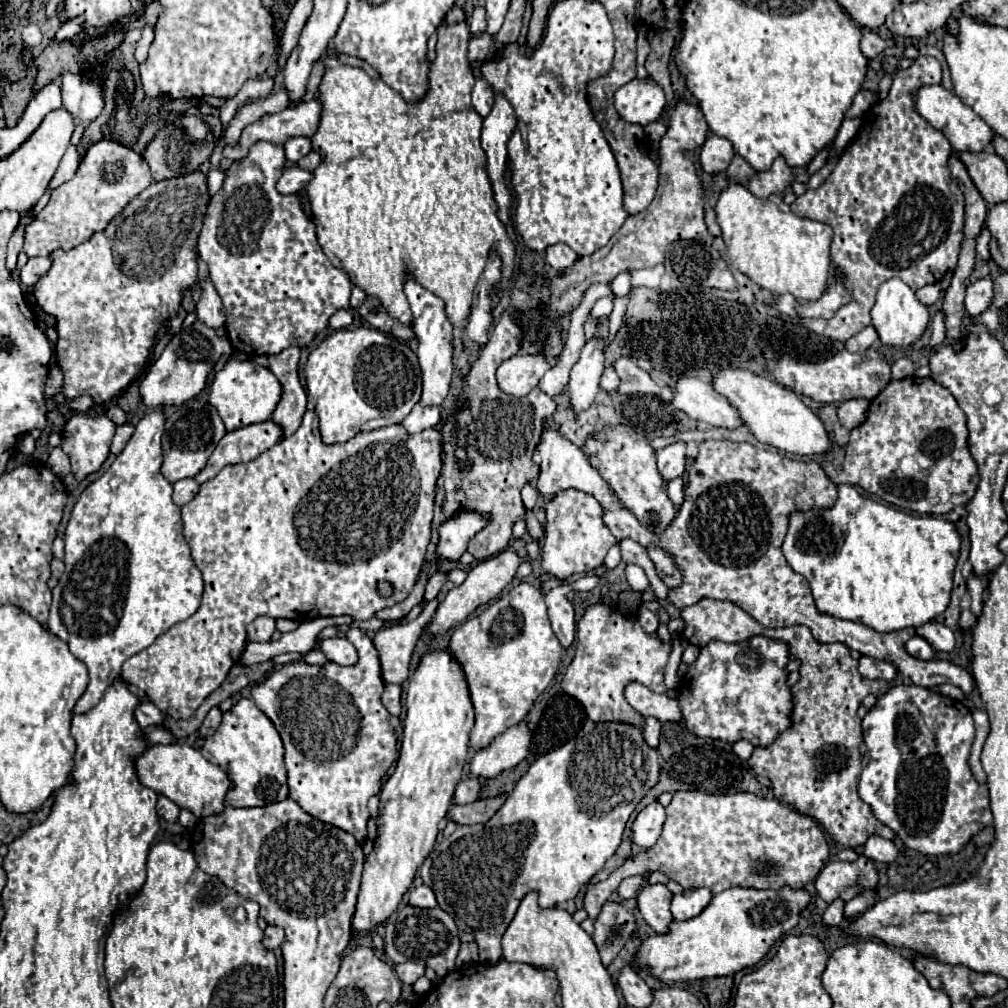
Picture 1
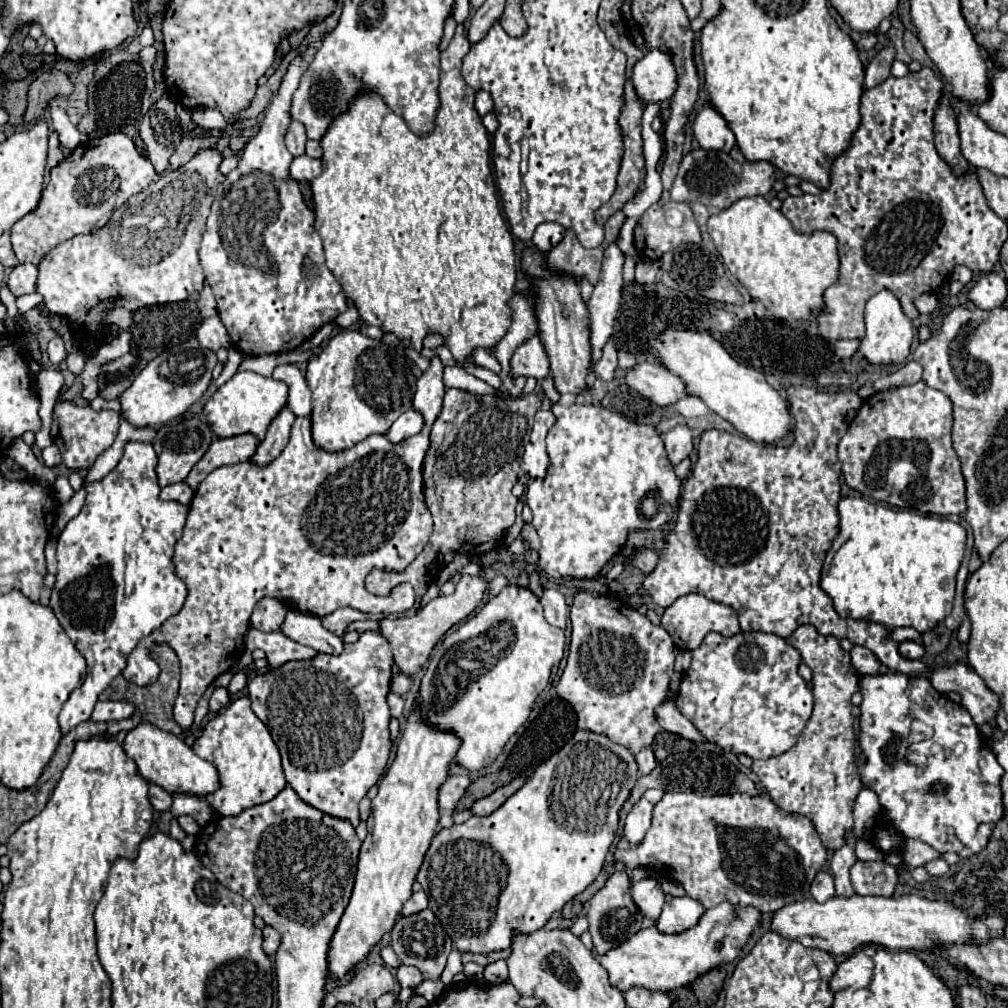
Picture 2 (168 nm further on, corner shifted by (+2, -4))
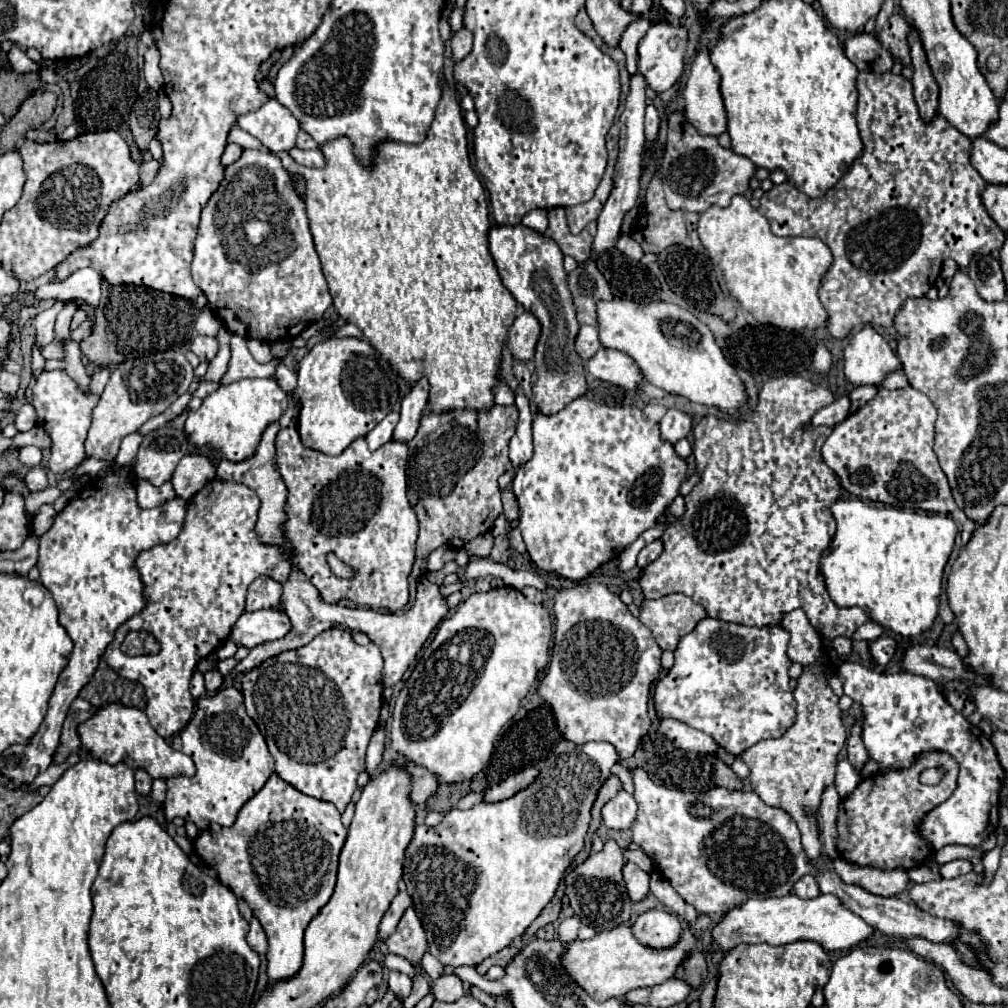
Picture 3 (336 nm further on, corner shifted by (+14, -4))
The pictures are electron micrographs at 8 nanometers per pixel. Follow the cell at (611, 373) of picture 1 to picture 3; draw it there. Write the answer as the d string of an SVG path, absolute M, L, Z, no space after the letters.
M580 326L578 338L576 338L576 352L580 354L580 358L584 362L588 362L600 348L600 340L598 340L598 328L596 326Z

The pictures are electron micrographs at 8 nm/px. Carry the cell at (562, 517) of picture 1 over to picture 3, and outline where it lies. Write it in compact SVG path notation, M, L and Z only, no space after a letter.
M584 396L572 400L566 408L562 408L558 414L542 414L542 412L536 412L534 416L534 422L532 422L532 432L534 432L534 456L516 470L516 476L514 476L514 482L512 482L512 490L518 498L518 504L520 504L520 518L518 518L518 528L524 536L524 542L526 542L526 548L528 548L528 554L532 558L532 562L536 564L538 570L544 570L544 572L556 572L568 580L584 580L588 578L600 564L616 558L618 552L622 552L626 546L630 546L642 532L646 532L648 528L656 526L656 518L666 510L666 506L678 496L678 488L680 484L688 478L688 468L686 468L686 462L682 458L678 458L674 454L674 448L672 444L668 442L662 442L660 440L660 430L658 430L658 424L648 420L642 410L634 408L634 406L626 406L626 408L618 408L618 406L606 406L606 404L598 404L594 400L588 400Z

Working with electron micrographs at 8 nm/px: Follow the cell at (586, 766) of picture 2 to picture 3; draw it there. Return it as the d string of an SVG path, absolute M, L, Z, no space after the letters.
M562 740L554 752L550 754L550 758L544 762L540 774L536 776L536 780L520 790L518 794L514 794L512 798L508 800L502 800L498 804L476 804L472 806L470 810L450 810L444 820L434 826L434 828L428 828L428 826L416 826L416 832L414 832L414 838L406 850L406 862L404 862L404 882L408 886L408 894L412 898L412 904L414 904L414 910L418 914L418 918L422 920L422 926L426 930L426 936L428 936L428 952L432 956L436 956L444 966L476 966L478 962L482 962L484 958L500 952L502 948L510 946L512 942L516 942L518 938L522 938L522 934L526 932L526 928L540 916L540 912L546 908L546 904L554 898L556 890L558 890L558 884L560 880L564 878L566 870L570 868L570 864L574 862L574 858L582 852L584 848L584 842L586 842L586 832L588 832L588 826L590 826L590 808L594 806L594 800L596 800L596 794L600 790L600 786L612 776L612 766L618 762L618 754L614 750L614 746L610 746L608 742L588 742L584 746L578 746L570 740Z

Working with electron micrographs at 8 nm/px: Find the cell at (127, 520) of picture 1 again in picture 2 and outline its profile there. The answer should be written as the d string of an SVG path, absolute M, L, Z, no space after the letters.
M126 444L124 456L118 466L100 482L92 482L86 486L88 496L82 512L74 516L58 536L58 572L50 596L50 606L58 616L62 628L68 632L68 636L88 662L88 676L84 684L70 692L70 698L64 702L58 716L62 734L68 734L74 726L90 718L98 696L124 670L128 654L134 650L140 638L148 636L166 618L180 612L186 600L188 590L186 584L178 576L174 576L172 554L174 544L182 536L188 506L180 502L162 502L158 498L160 486L154 470L156 462L158 458L152 444Z

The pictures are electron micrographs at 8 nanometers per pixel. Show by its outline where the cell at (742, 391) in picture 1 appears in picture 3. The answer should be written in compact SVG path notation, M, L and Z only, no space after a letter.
M628 300L598 302L598 330L602 346L628 354L640 366L644 378L666 392L684 396L696 404L714 406L728 416L734 416L748 400L744 382L726 362L710 328L676 304L658 302L642 306Z

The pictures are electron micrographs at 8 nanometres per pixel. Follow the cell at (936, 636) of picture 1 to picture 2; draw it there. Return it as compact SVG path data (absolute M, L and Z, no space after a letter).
M894 628L890 632L890 638L894 638L894 642L904 642L904 640L918 640L920 634L914 628Z

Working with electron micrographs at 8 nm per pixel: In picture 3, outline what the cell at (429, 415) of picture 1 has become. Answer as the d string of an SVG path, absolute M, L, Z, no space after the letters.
M390 412L382 422L376 424L376 428L366 436L370 450L376 450L382 444L386 444L386 442L392 440L392 432L394 432L394 426L398 424L398 418L400 418L398 412Z

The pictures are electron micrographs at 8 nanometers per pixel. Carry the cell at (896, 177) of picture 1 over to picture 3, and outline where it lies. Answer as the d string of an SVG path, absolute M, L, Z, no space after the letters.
M860 72L858 74L858 80L856 80L856 88L858 88L858 112L856 112L856 120L858 120L858 130L860 130L860 138L864 142L864 152L860 158L854 160L854 164L850 166L850 170L820 198L808 198L804 192L800 192L794 184L790 182L784 182L780 186L774 186L770 192L766 192L760 200L760 212L768 218L770 222L770 228L776 236L814 236L814 238L820 238L830 250L832 250L832 256L834 256L834 262L830 266L830 270L826 272L826 276L822 278L822 286L820 286L820 302L822 306L826 308L828 312L828 322L826 322L826 328L828 332L834 336L834 338L846 338L850 332L862 328L864 324L872 324L872 326L892 326L894 324L894 318L896 314L902 310L904 302L908 298L920 298L924 296L934 284L936 284L936 278L940 276L940 268L942 268L942 262L946 258L952 258L956 260L956 264L964 270L970 266L972 258L978 254L978 256L986 256L990 254L992 250L998 250L1004 242L1004 230L988 216L986 208L982 206L982 200L980 200L980 190L986 186L986 182L982 180L982 176L970 166L970 138L966 138L962 132L958 132L946 118L942 116L936 116L930 124L926 124L920 114L918 114L918 108L916 108L916 102L914 102L914 96L912 96L912 82L906 80L904 76L900 74L892 74L892 72L884 72L884 74L874 74L874 72Z

